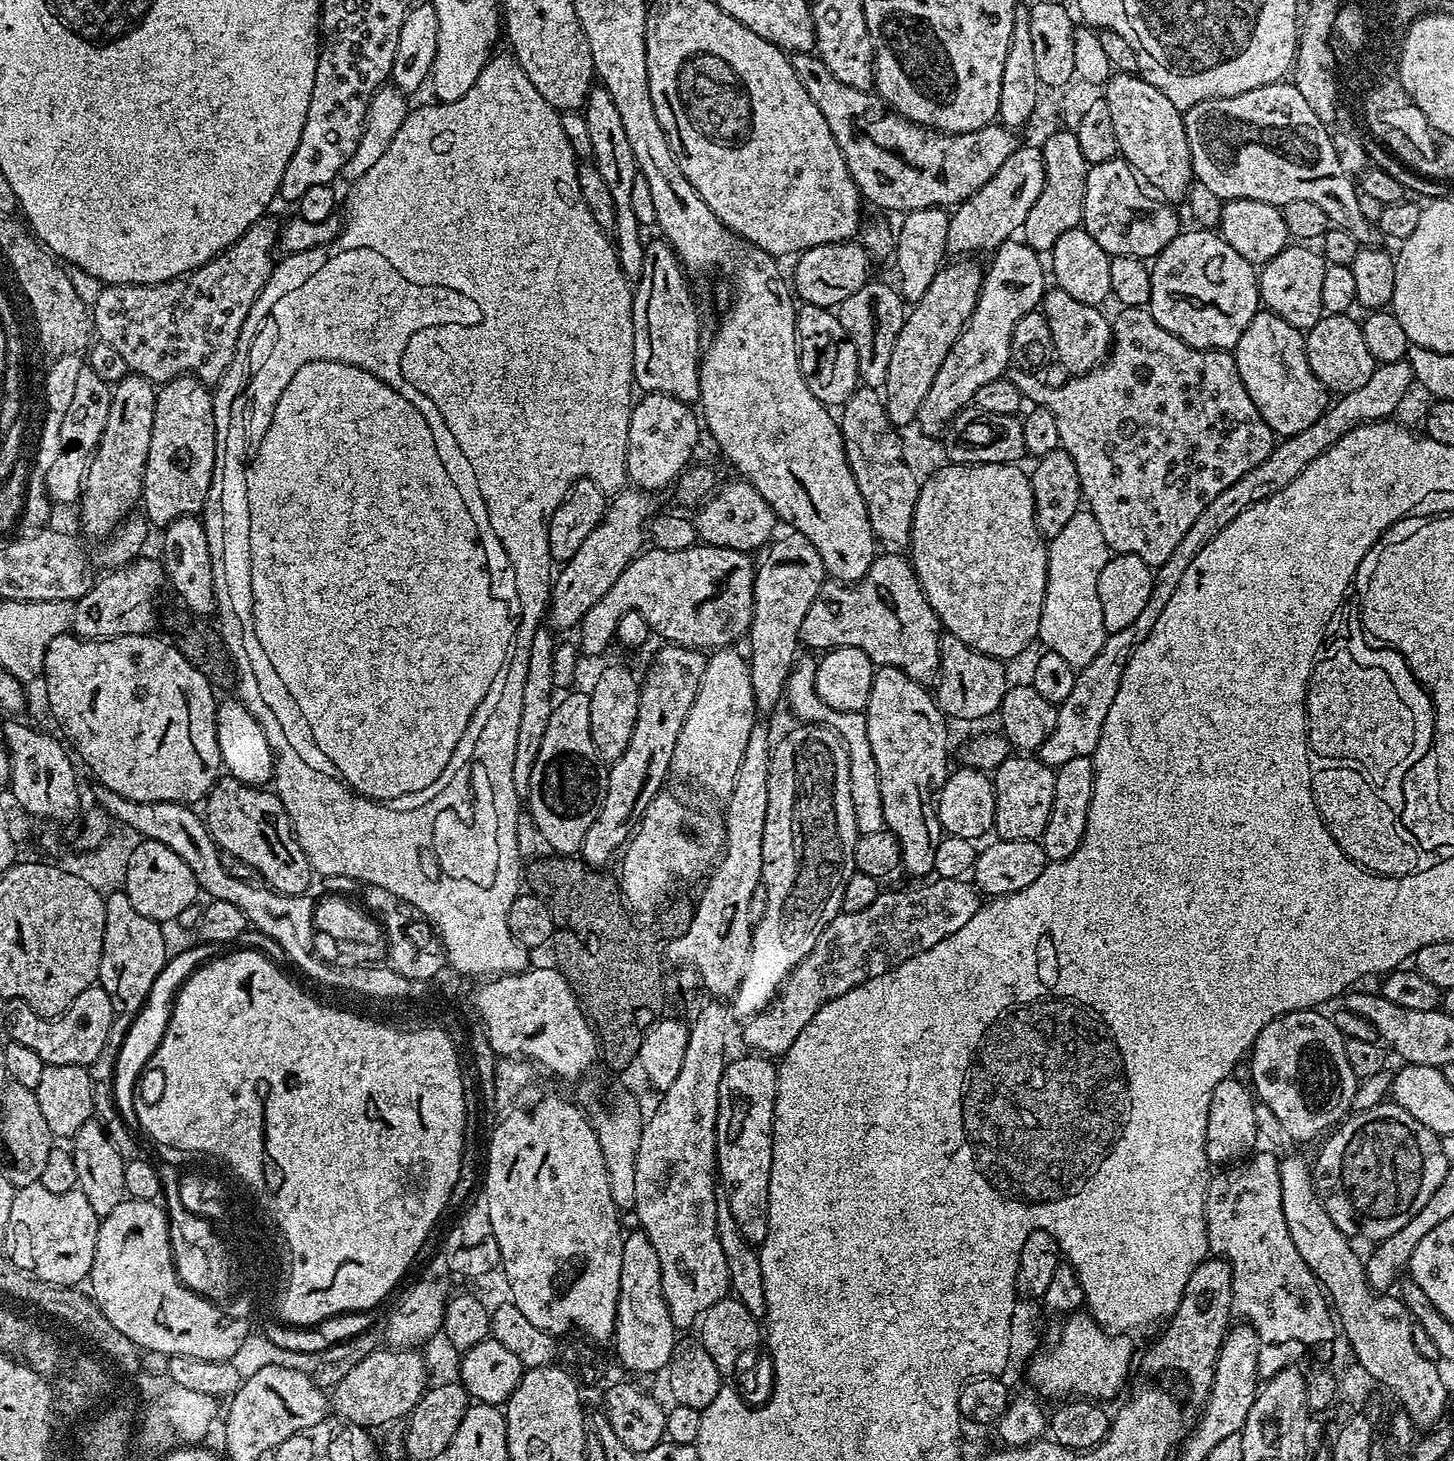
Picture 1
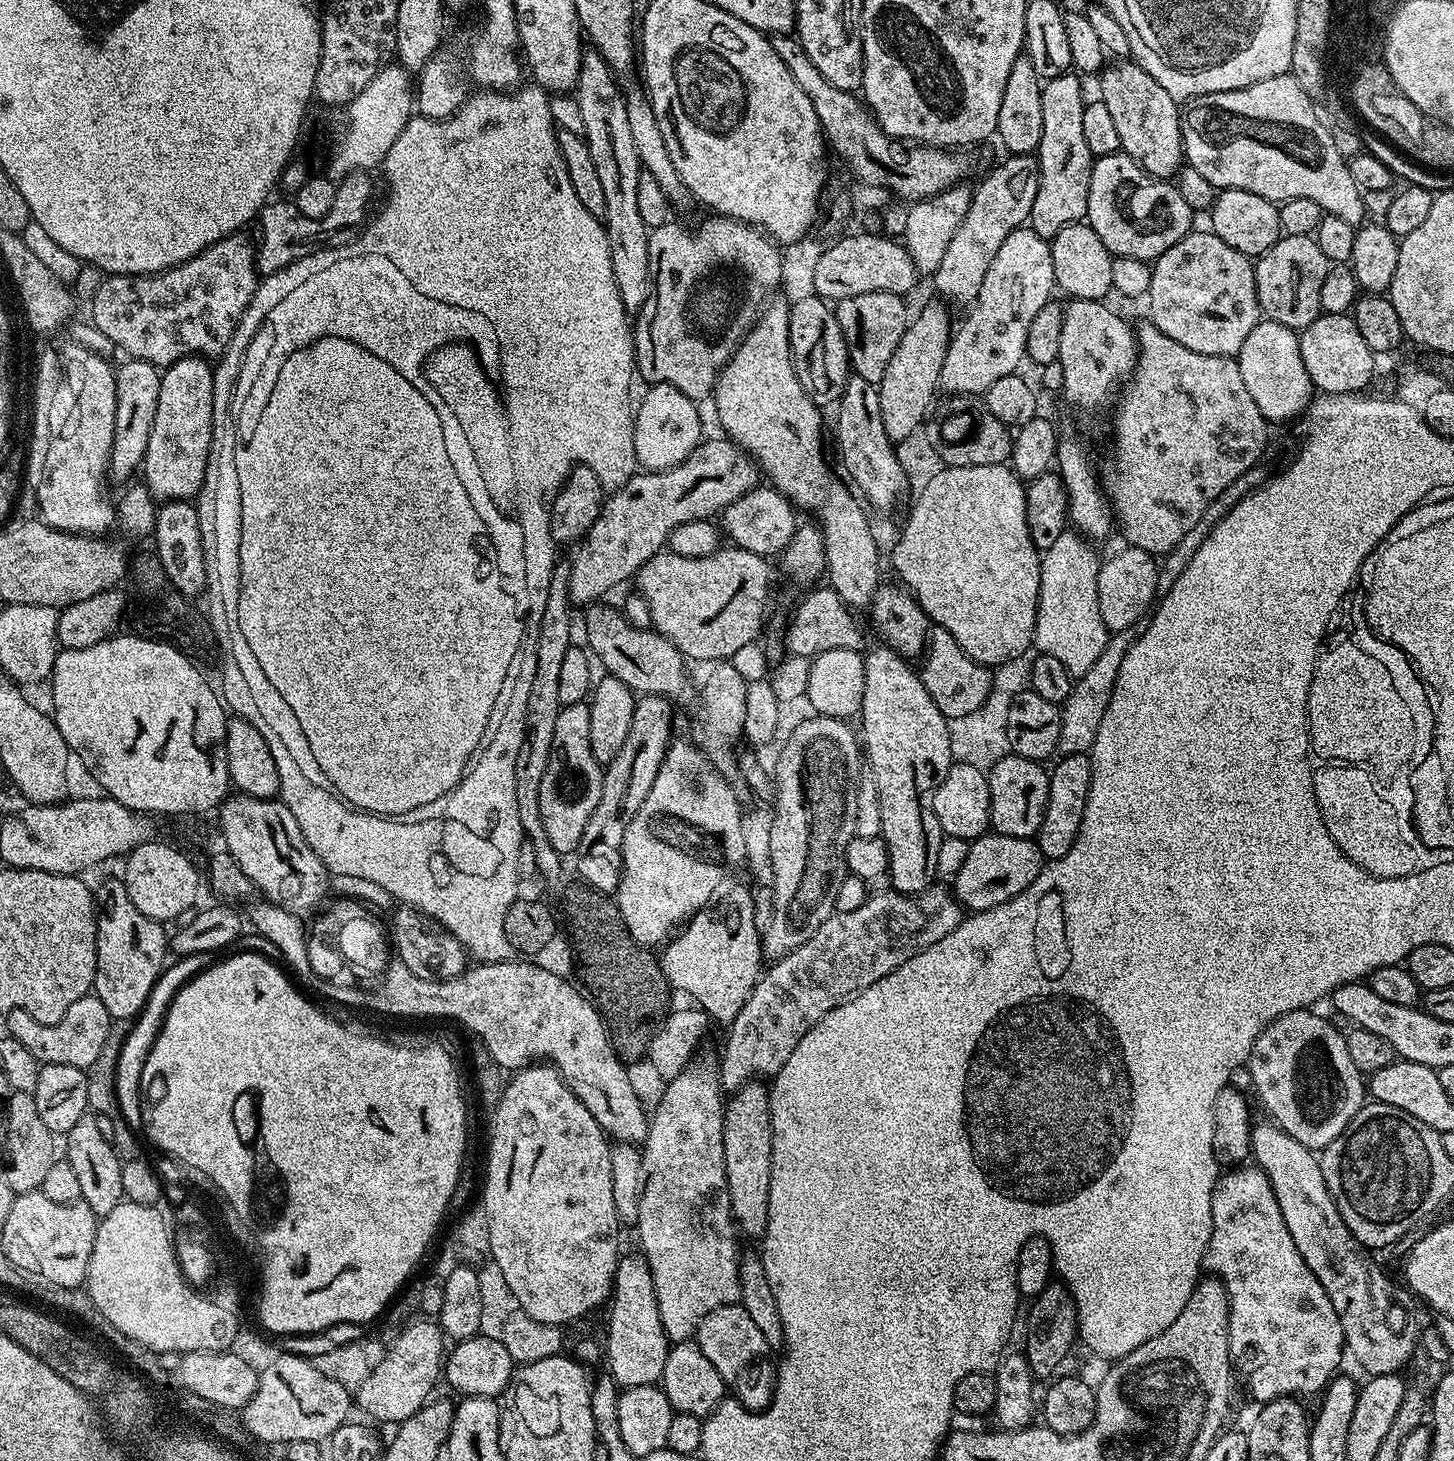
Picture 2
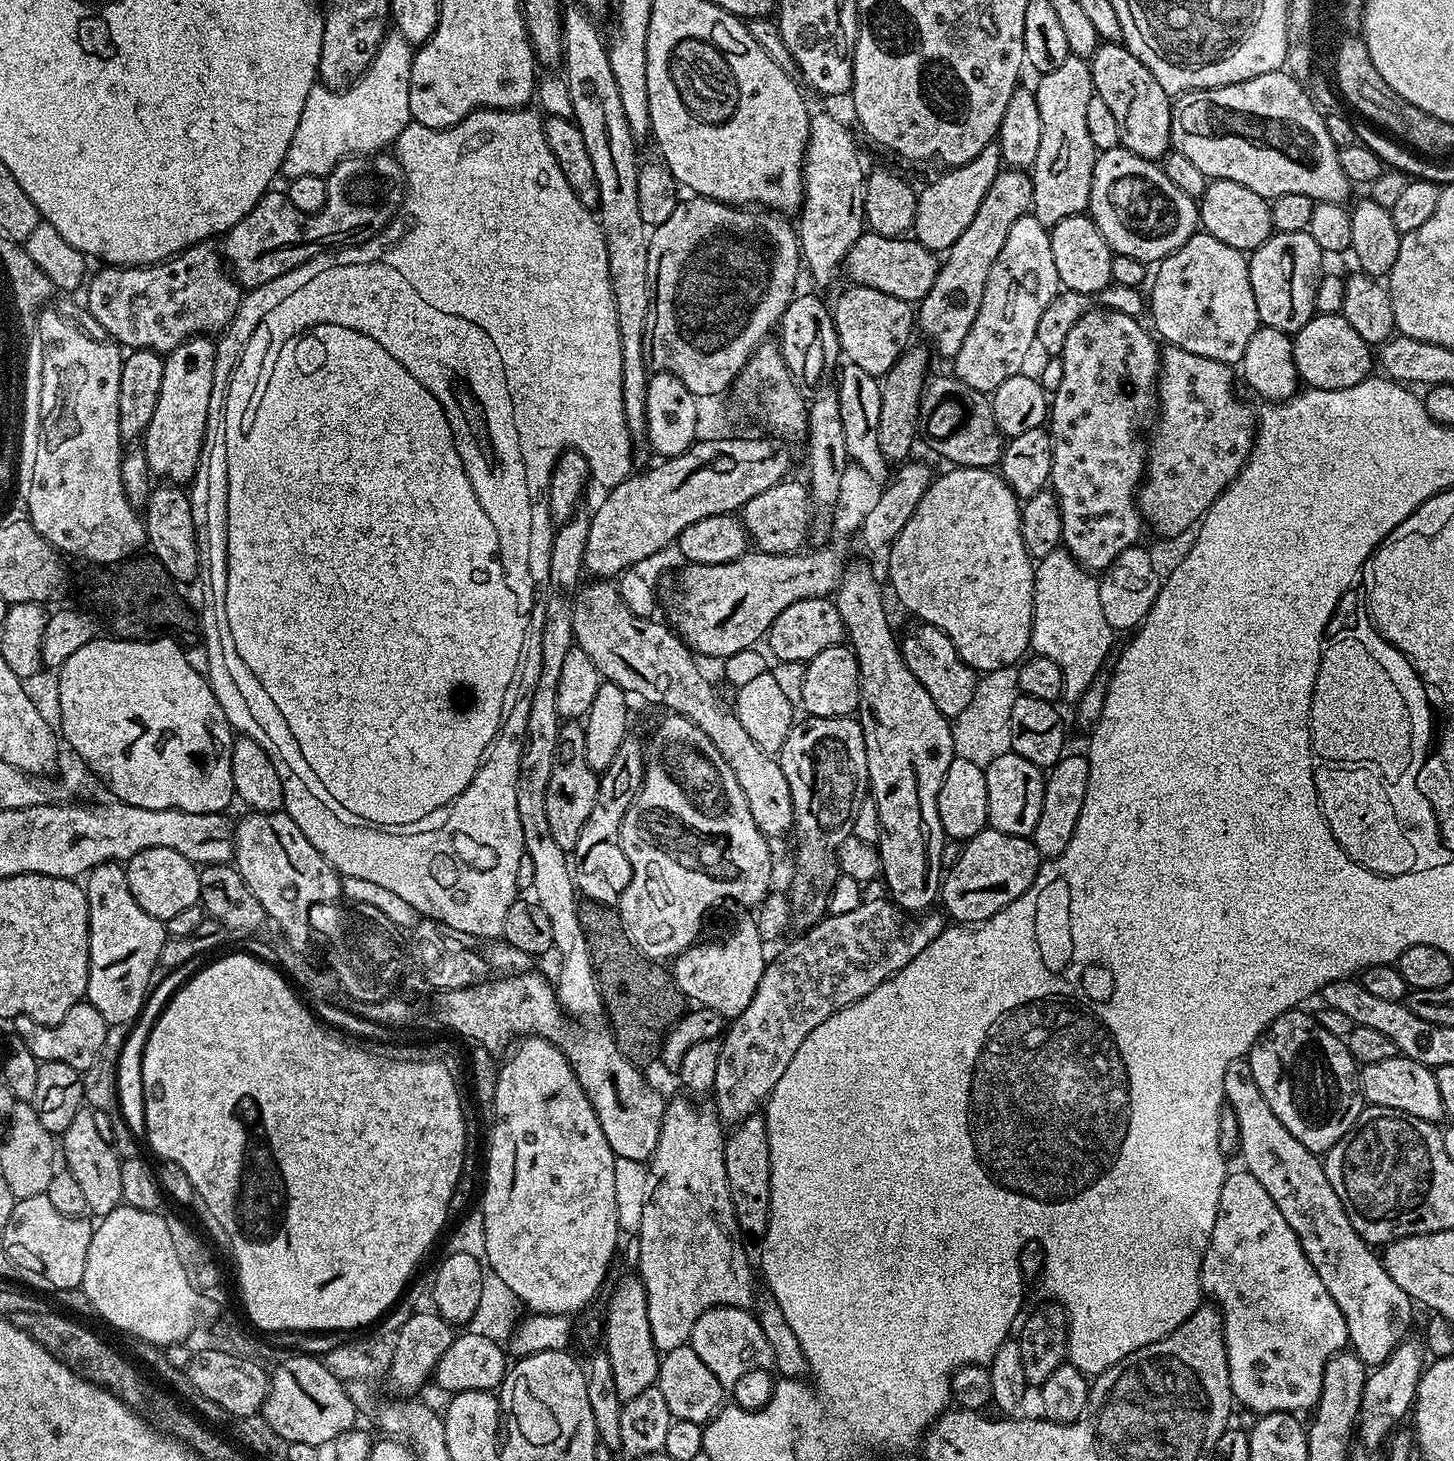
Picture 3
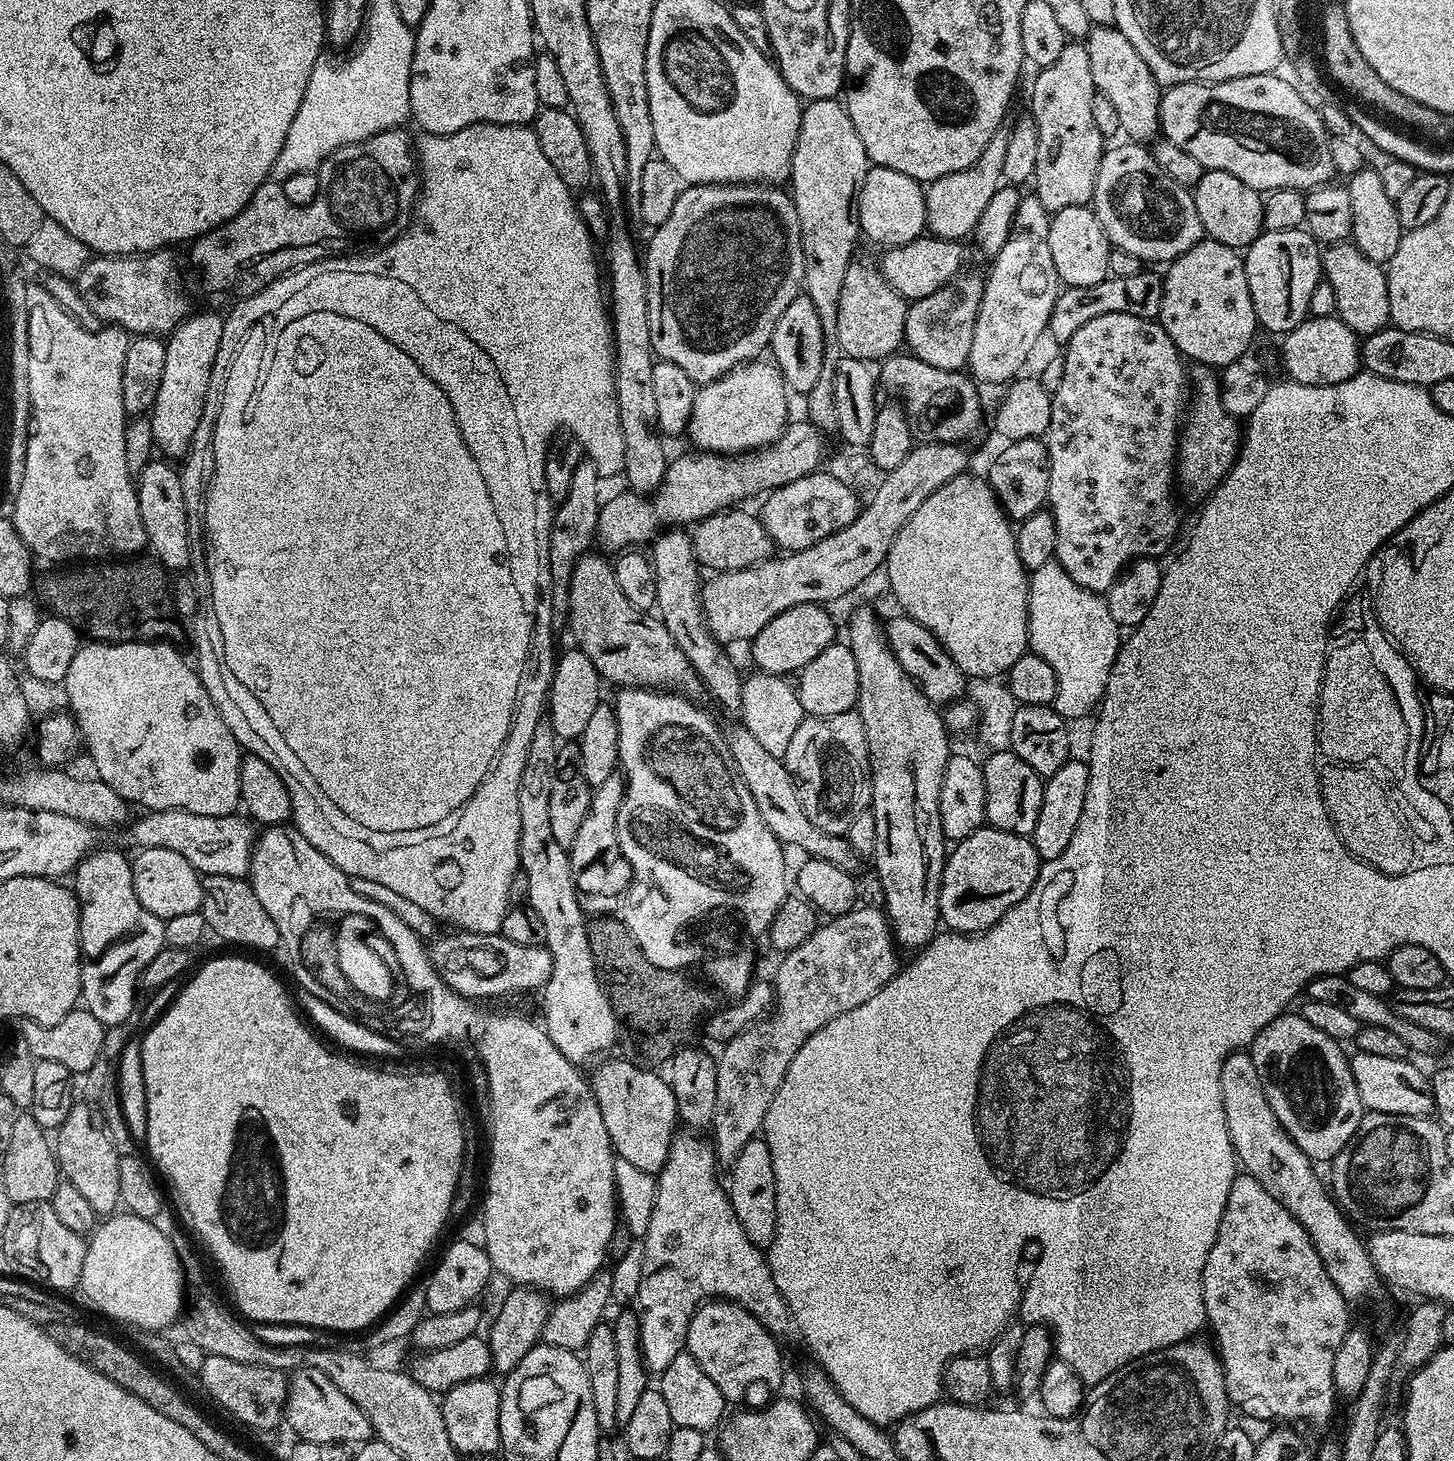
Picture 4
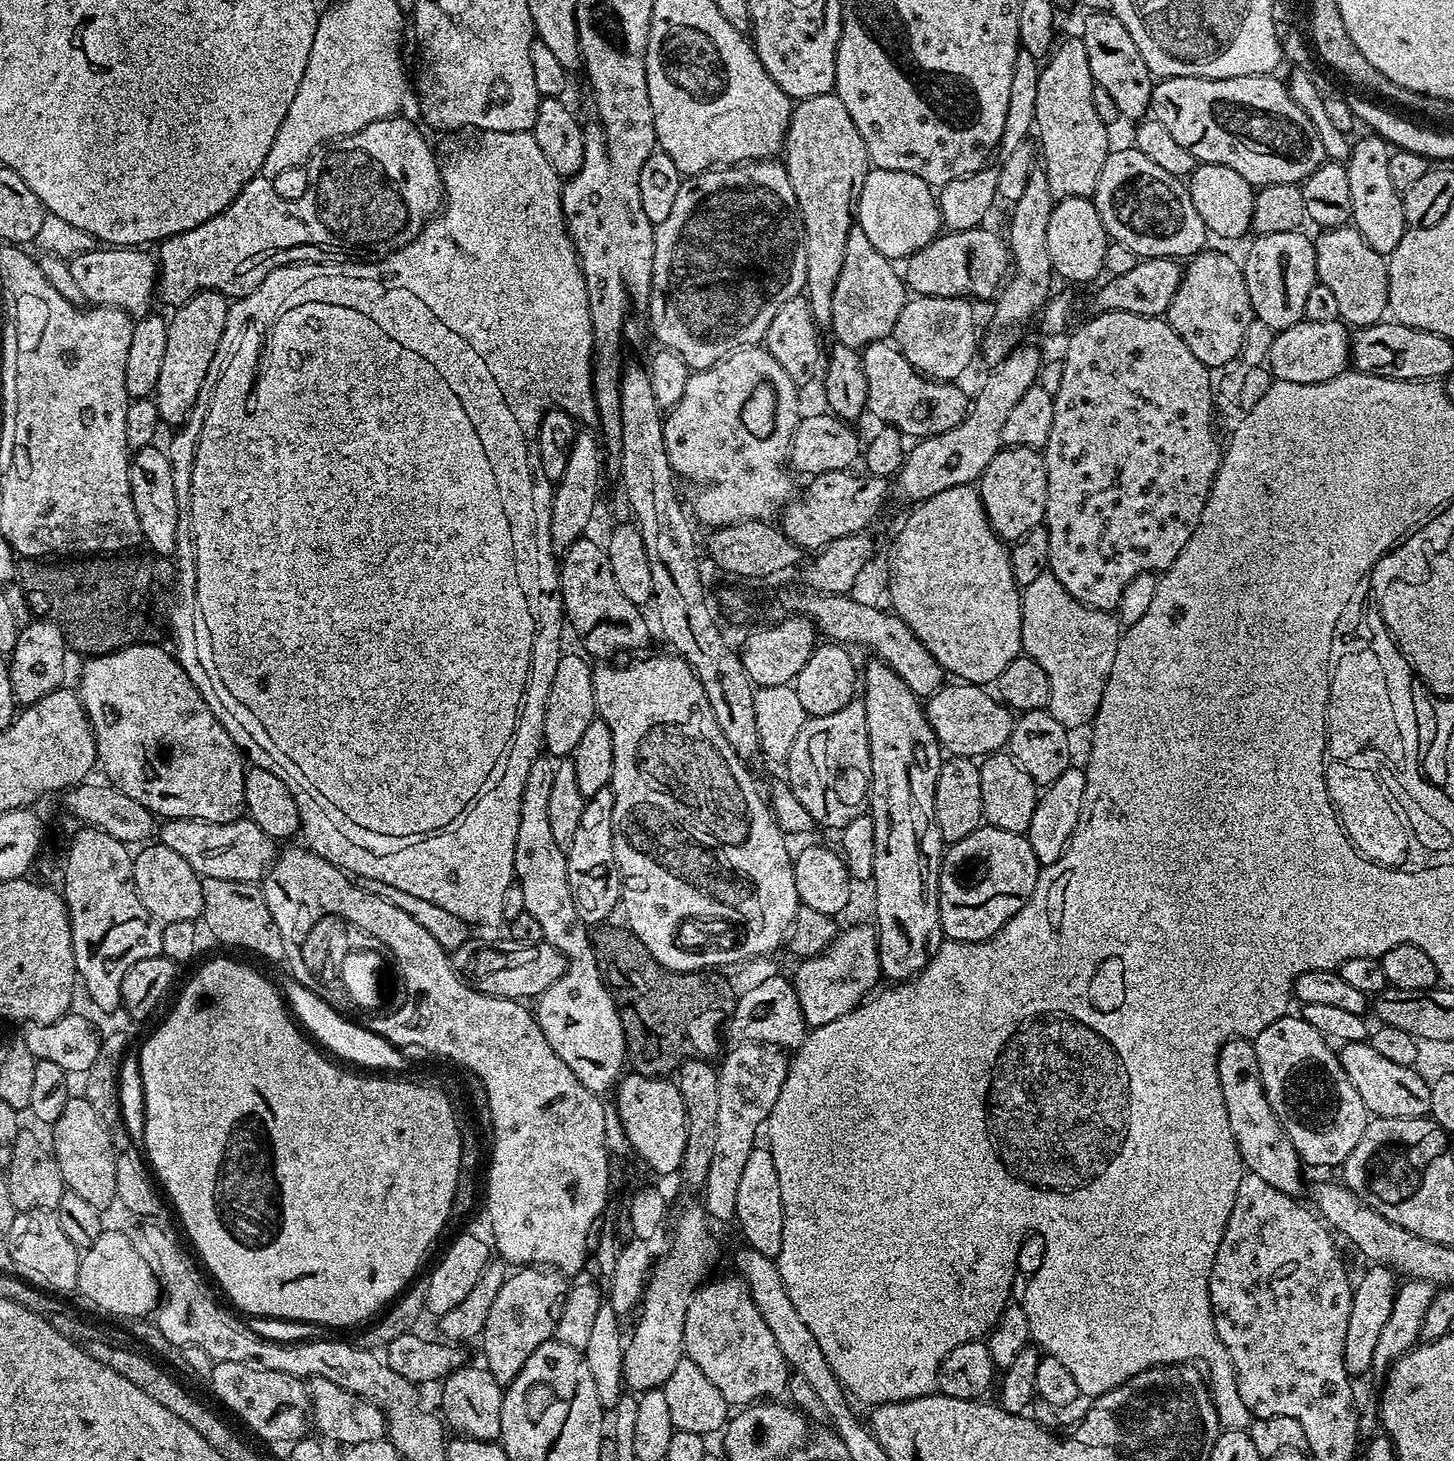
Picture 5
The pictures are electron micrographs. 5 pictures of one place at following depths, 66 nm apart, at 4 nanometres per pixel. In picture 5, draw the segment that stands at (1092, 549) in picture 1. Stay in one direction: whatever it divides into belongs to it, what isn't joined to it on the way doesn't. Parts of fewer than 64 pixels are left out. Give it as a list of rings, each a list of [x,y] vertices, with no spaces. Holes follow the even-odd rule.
[[[1046,571],[1030,586],[1022,589],[1020,598],[1022,606],[1022,652],[1034,658],[1042,670],[1046,670],[1046,678],[1050,678],[1050,702],[1048,713],[1062,726],[1069,730],[1087,729],[1098,714],[1098,706],[1102,702],[1102,694],[1106,690],[1106,682],[1110,678],[1110,670],[1114,667],[1114,654],[1118,654],[1122,625],[1111,611],[1103,608],[1091,608],[1078,602],[1068,593],[1066,586],[1054,578],[1052,572]]]

